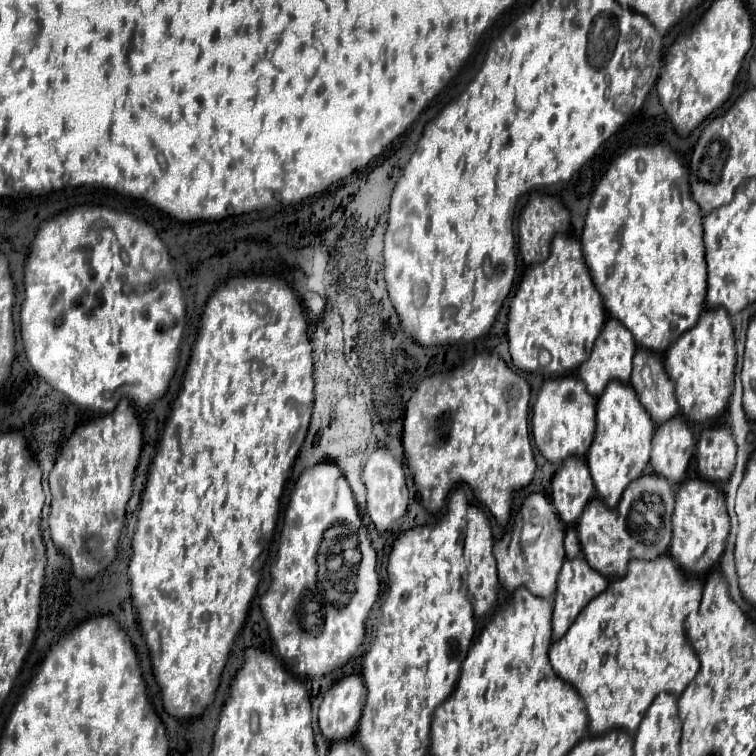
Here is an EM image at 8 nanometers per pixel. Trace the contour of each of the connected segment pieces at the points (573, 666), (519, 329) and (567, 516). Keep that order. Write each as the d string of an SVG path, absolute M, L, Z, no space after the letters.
M668 554L656 558L654 562L630 562L626 576L610 582L610 586L602 592L602 598L594 598L570 630L550 646L552 670L584 700L590 718L588 730L592 736L604 734L610 728L636 732L640 720L660 692L680 696L694 680L700 670L700 660L684 632L684 622L690 614L698 612L702 588L702 582L698 582L698 578L686 578Z
M556 236L550 248L550 256L542 266L532 266L522 276L514 298L510 300L508 312L508 342L514 364L526 372L542 372L546 376L564 376L574 372L592 352L594 342L606 322L606 308L598 290L594 290L594 282L590 272L586 270L582 246L574 236Z
M568 458L552 478L552 504L554 504L560 520L570 526L576 524L584 506L592 500L592 496L594 496L594 482L590 478L586 460L584 458Z

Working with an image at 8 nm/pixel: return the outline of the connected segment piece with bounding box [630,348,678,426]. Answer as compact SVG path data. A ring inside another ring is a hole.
M642 348L636 350L634 374L632 374L630 384L636 390L640 404L646 408L646 412L650 414L650 418L656 426L672 420L678 414L678 402L674 398L674 386L670 386L670 378L666 378L662 358L658 354L654 354L652 350L642 350ZM646 364L650 366L652 380L654 380L654 386L650 386L650 388L644 384L642 374L640 374Z

